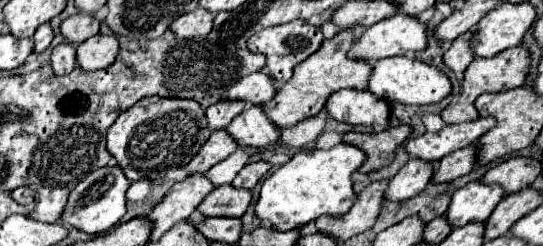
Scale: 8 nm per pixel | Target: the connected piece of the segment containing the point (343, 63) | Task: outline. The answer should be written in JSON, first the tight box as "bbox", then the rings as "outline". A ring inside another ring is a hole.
{"bbox":[263,28,371,128],"outline":[[[345,28],[341,32],[337,32],[333,38],[325,40],[321,44],[321,48],[311,54],[307,60],[303,60],[299,66],[295,66],[295,72],[291,76],[291,80],[287,84],[283,84],[275,98],[267,104],[263,104],[265,114],[279,126],[279,128],[291,128],[301,120],[307,120],[315,114],[319,114],[325,104],[327,98],[343,88],[367,88],[367,80],[371,76],[371,64],[365,60],[355,60],[355,58],[347,58],[347,52],[351,50],[351,46],[355,44],[355,40],[361,36],[363,28]]]}

